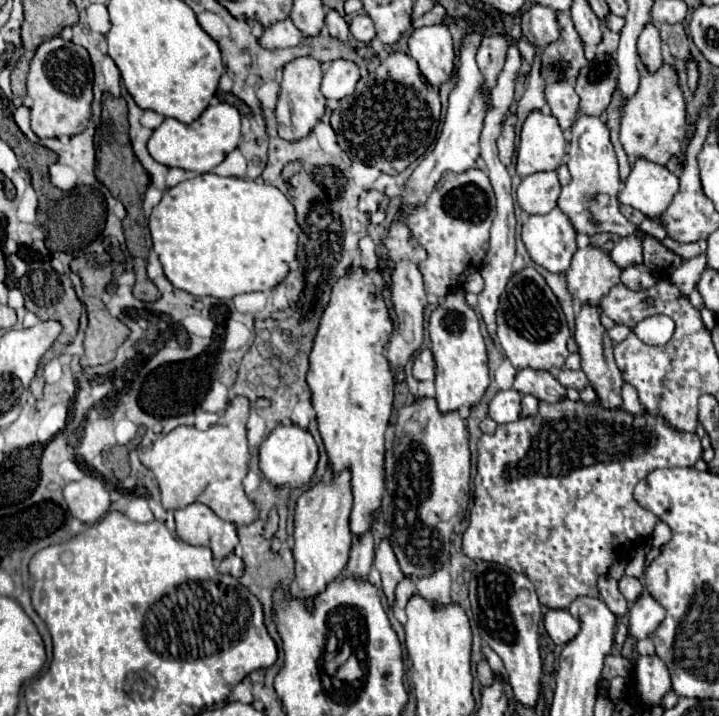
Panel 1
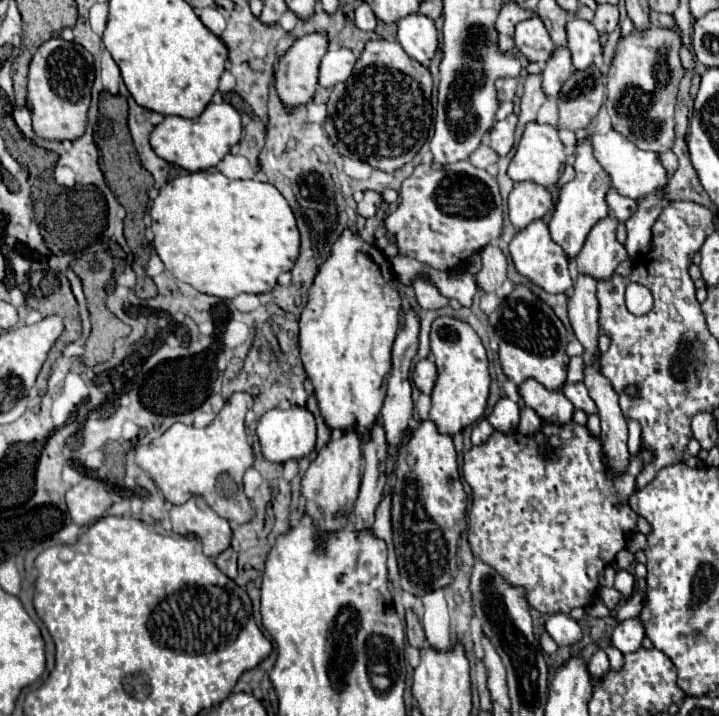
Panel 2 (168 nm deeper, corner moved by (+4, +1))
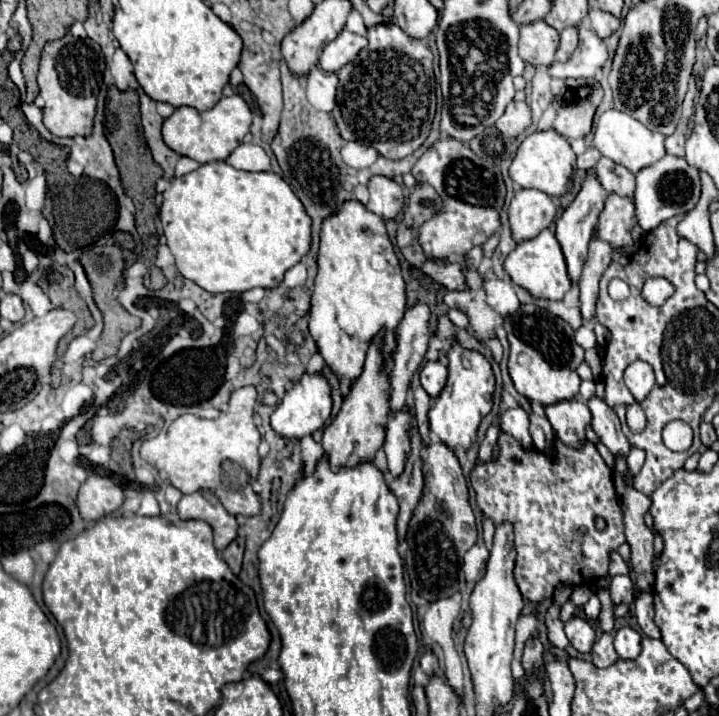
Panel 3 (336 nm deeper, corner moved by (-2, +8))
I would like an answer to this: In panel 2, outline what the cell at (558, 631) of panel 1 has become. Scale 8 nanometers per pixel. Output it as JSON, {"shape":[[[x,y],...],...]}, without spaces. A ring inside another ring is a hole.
{"shape":[[[564,613],[550,615],[546,621],[546,631],[556,641],[556,645],[574,645],[576,641],[582,639],[580,625],[570,615]]]}

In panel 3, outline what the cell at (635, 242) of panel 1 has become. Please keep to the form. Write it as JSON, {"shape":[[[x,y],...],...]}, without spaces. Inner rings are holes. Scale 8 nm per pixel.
{"shape":[[[666,154],[662,160],[658,160],[658,164],[642,168],[642,172],[636,174],[634,202],[638,224],[642,226],[644,232],[658,228],[658,224],[672,216],[690,212],[698,204],[698,200],[700,200],[700,170],[686,164],[684,158]]]}

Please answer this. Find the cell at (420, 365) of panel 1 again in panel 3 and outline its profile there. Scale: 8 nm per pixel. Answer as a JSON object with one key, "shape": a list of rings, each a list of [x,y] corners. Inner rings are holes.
{"shape":[[[428,362],[422,372],[420,372],[420,382],[422,382],[422,388],[432,396],[436,398],[442,388],[446,386],[446,366],[442,362]]]}

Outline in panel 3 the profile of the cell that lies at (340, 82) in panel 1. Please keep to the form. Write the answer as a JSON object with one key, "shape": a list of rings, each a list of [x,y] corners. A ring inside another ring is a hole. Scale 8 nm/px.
{"shape":[[[342,30],[336,40],[326,44],[326,48],[320,56],[320,66],[326,72],[338,72],[344,64],[352,62],[366,44],[368,44],[368,40],[364,36]]]}

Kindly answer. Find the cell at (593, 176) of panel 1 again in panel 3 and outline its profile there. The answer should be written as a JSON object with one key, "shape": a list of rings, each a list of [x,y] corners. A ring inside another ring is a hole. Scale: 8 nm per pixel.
{"shape":[[[594,170],[586,172],[582,190],[578,192],[578,196],[574,198],[574,202],[564,210],[562,218],[556,220],[556,238],[562,246],[564,258],[566,258],[566,266],[568,266],[568,276],[572,280],[572,284],[576,286],[580,276],[582,276],[582,264],[586,262],[586,254],[588,254],[588,242],[592,238],[592,232],[596,228],[598,222],[598,214],[604,208],[604,200],[606,200],[606,190],[602,188],[602,184],[596,178]]]}

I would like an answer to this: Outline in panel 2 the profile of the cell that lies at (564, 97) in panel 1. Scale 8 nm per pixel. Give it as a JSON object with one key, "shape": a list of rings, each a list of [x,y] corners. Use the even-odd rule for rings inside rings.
{"shape":[[[560,47],[548,59],[546,69],[542,71],[542,89],[544,89],[546,97],[556,97],[560,93],[562,85],[568,81],[570,73],[572,73],[572,71],[568,71],[568,55],[570,55],[570,51],[566,47]]]}

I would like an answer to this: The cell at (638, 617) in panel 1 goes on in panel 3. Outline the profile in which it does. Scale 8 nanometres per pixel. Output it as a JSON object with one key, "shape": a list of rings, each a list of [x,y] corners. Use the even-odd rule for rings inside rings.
{"shape":[[[620,628],[614,638],[614,650],[620,660],[634,660],[640,654],[640,634],[632,628]]]}

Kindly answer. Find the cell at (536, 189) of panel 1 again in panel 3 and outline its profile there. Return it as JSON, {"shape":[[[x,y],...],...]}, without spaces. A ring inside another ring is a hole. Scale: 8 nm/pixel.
{"shape":[[[518,190],[508,206],[508,220],[514,242],[532,240],[556,218],[556,204],[540,190]]]}

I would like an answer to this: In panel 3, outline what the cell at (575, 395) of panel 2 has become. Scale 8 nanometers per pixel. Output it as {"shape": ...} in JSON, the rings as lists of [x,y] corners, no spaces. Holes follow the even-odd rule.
{"shape":[[[592,398],[586,402],[590,412],[592,412],[592,430],[598,434],[600,442],[614,454],[622,452],[622,456],[630,454],[632,444],[626,440],[626,436],[620,430],[620,420],[614,414],[614,410],[600,398]]]}

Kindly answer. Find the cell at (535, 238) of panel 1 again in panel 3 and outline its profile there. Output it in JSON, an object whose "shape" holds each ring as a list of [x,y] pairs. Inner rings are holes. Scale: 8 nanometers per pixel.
{"shape":[[[542,230],[534,240],[520,242],[504,260],[504,272],[512,278],[514,284],[528,290],[532,298],[544,298],[544,300],[562,300],[564,294],[572,288],[564,254],[560,250],[560,244],[556,236],[550,230]]]}

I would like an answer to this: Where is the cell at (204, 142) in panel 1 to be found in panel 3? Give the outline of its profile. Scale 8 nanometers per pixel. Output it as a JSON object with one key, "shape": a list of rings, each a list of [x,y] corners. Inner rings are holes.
{"shape":[[[234,94],[230,98],[222,98],[212,110],[206,112],[198,112],[196,108],[194,112],[174,112],[170,118],[164,120],[162,136],[164,142],[174,152],[188,156],[200,164],[206,164],[214,160],[226,160],[230,152],[234,152],[234,148],[242,144],[244,136],[250,132],[250,124],[252,124],[252,112],[248,104],[244,102],[242,96]],[[186,116],[194,116],[194,120],[186,120]]]}

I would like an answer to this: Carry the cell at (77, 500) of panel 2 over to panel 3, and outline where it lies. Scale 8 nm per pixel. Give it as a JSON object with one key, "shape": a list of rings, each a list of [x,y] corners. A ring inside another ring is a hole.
{"shape":[[[90,476],[78,492],[78,508],[84,520],[100,520],[116,512],[124,502],[122,488],[108,476]]]}

